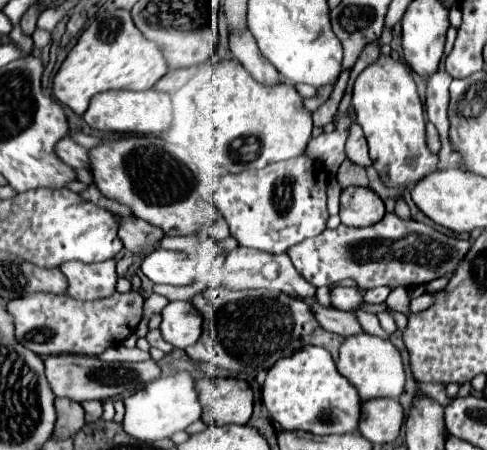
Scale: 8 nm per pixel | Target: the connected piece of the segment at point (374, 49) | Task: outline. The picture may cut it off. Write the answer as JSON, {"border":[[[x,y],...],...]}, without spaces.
{"border":[[[368,43],[364,49],[362,49],[362,55],[358,57],[356,65],[354,65],[354,71],[350,73],[350,77],[354,79],[358,75],[358,71],[362,71],[366,65],[370,65],[372,61],[376,61],[380,55],[380,45],[378,43]]]}

